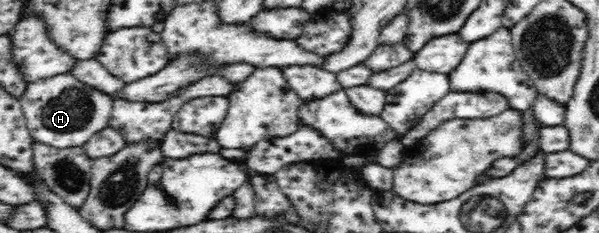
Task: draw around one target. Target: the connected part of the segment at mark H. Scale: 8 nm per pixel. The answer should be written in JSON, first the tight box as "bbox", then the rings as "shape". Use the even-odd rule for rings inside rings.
{"bbox":[20,73,114,148],"shape":[[[58,73],[27,84],[20,97],[22,111],[33,141],[53,148],[82,147],[113,118],[114,98],[79,80],[74,73]]]}

